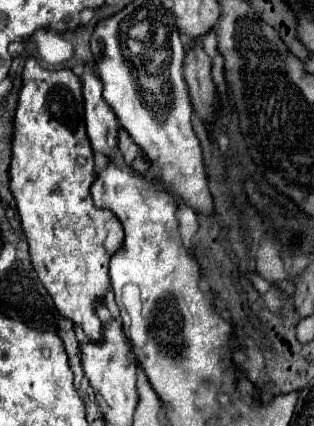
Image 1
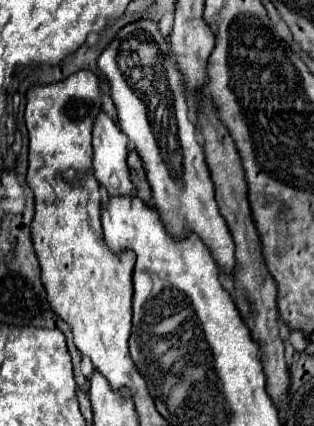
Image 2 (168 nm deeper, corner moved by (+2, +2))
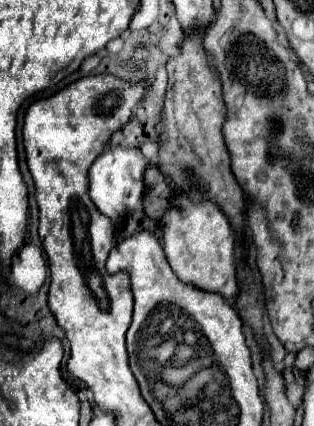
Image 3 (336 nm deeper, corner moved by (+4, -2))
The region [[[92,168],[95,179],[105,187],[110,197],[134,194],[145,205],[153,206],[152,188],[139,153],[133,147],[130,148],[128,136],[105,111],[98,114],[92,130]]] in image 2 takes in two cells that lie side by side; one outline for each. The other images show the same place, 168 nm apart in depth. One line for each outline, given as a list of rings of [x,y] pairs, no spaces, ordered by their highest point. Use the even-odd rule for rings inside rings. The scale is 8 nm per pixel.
[[[101,111],[95,119],[92,130],[92,168],[95,179],[105,187],[107,194],[113,196],[130,196],[134,193],[134,184],[131,180],[128,155],[130,141],[114,120],[105,111]]]
[[[131,147],[128,155],[128,165],[131,173],[131,180],[134,184],[134,195],[141,198],[145,205],[153,206],[152,201],[152,188],[149,184],[149,179],[145,173],[143,167],[143,161],[139,156],[139,153]]]

